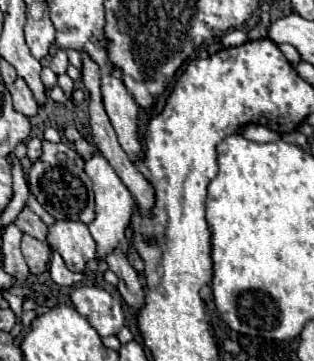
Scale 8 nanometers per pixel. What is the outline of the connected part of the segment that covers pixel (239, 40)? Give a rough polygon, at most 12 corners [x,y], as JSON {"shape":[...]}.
{"shape":[[238,29],[227,31],[221,39],[226,48],[248,41]]}

